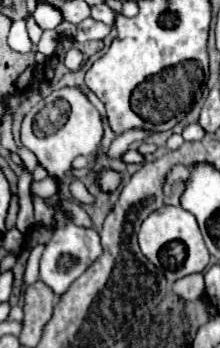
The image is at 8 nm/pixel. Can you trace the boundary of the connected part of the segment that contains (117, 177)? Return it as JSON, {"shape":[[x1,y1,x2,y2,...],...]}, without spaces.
{"shape":[[104,168,104,170,98,174,98,178,96,178,98,188,100,188,102,192,106,192,106,194,116,192,116,190,120,188,120,182,122,182,122,172,118,172,118,170,114,170,114,168]]}

